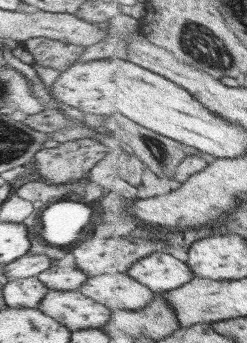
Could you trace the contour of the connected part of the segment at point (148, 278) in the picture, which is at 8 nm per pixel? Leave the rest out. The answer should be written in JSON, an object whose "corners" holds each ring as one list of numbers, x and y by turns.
{"corners":[[155,252,139,260,128,270,143,285,151,288,155,294,175,291,194,279,194,272,186,262,177,260,171,254]]}

